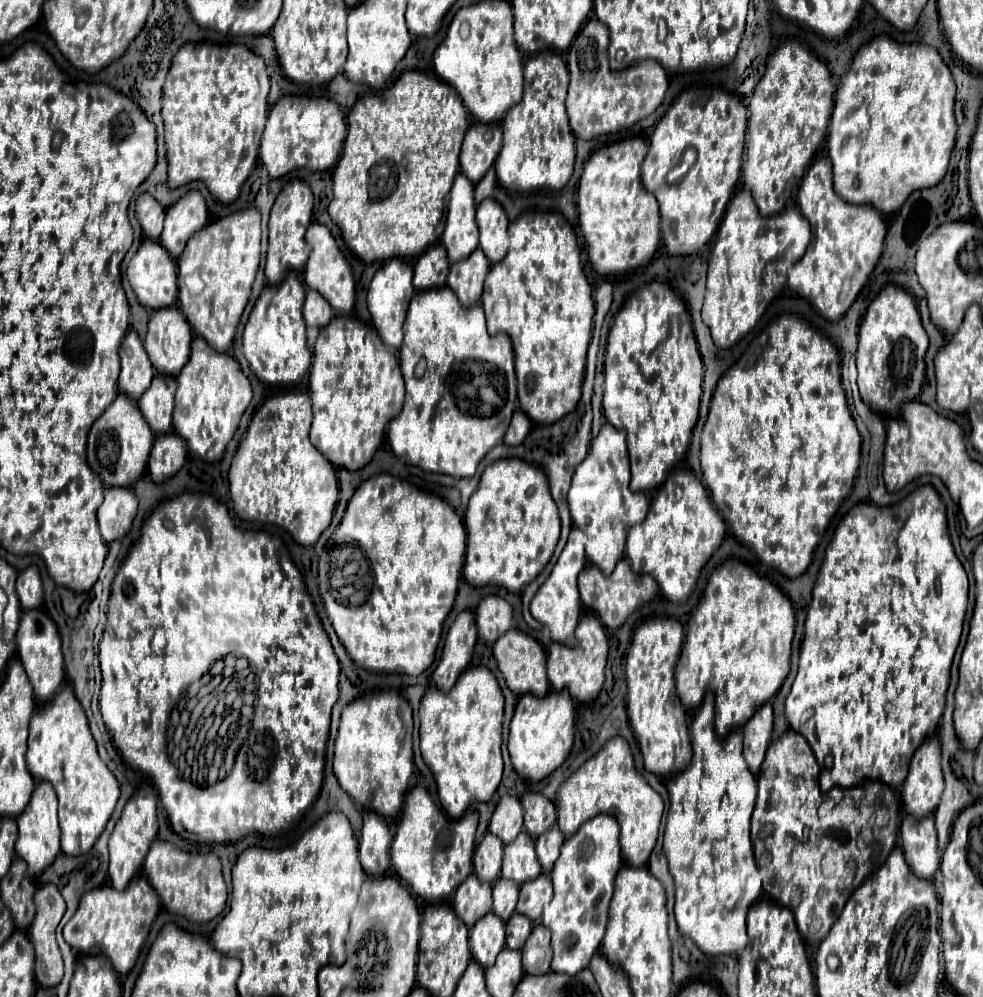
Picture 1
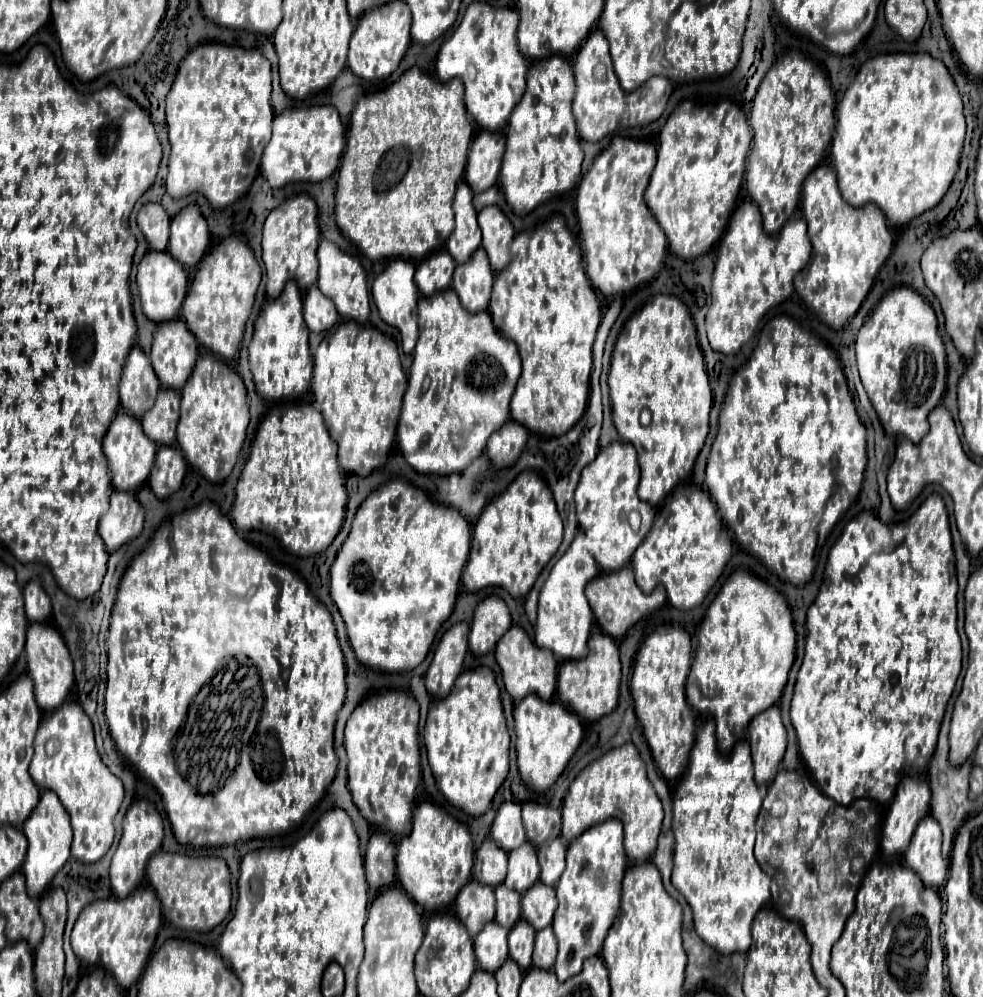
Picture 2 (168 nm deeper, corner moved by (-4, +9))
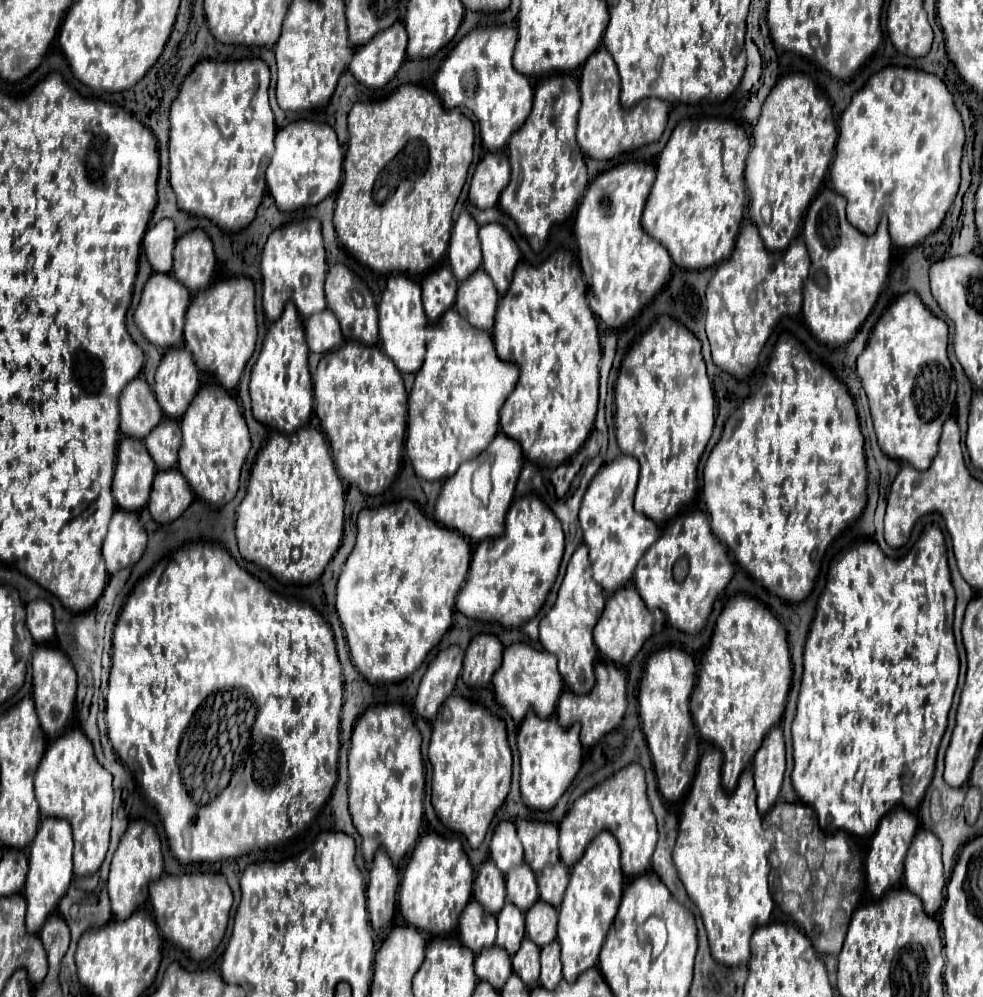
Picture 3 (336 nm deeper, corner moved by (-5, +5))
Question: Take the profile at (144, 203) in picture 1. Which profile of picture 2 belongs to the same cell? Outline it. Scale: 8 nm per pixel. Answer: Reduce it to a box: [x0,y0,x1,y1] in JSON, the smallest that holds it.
[137,203,171,251]

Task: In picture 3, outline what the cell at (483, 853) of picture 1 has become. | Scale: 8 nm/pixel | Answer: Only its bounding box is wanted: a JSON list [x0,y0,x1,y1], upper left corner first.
[474,857,506,913]

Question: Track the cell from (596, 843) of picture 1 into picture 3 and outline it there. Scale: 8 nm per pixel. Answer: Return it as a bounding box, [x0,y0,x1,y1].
[556,833,626,981]

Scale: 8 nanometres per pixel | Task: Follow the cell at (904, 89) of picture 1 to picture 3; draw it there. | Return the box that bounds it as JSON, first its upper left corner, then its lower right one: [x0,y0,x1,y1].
[830,67,964,247]

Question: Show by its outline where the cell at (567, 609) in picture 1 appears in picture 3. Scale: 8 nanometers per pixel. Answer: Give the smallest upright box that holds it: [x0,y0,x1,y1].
[540,543,606,693]

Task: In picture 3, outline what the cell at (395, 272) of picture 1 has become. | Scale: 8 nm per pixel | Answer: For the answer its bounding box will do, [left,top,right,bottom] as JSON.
[378,275,426,373]

